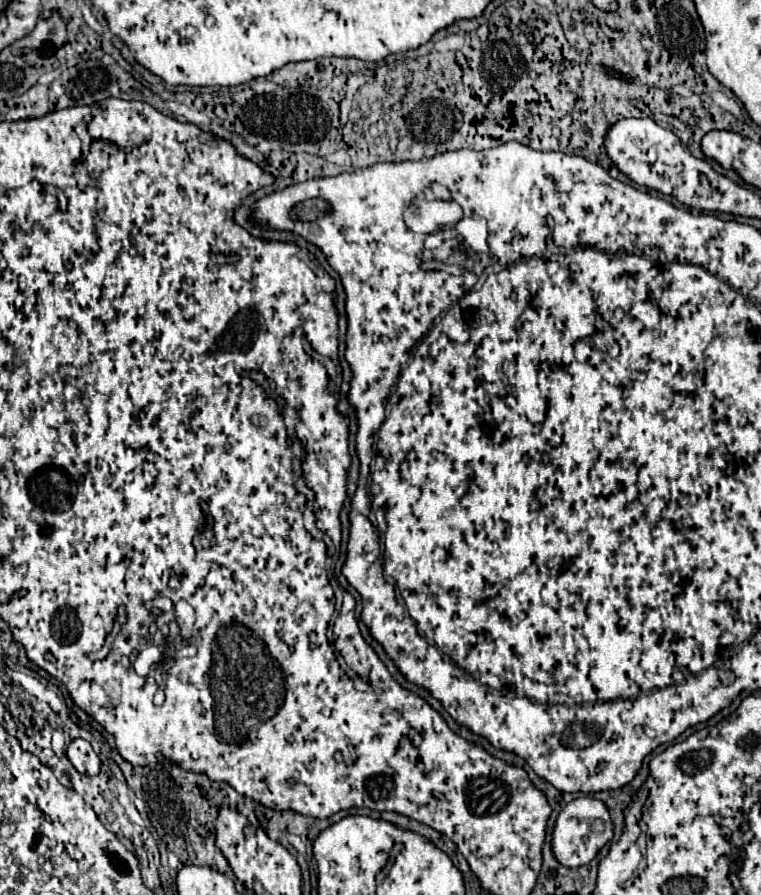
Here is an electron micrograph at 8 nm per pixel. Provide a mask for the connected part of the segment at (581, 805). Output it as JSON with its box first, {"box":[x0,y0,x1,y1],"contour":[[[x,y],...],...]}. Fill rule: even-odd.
{"box":[552,796,614,868],"contour":[[[580,796],[570,804],[566,804],[564,810],[558,814],[554,836],[552,836],[552,850],[560,864],[568,868],[578,868],[588,864],[612,836],[614,836],[614,824],[612,824],[608,806],[602,800]]]}

